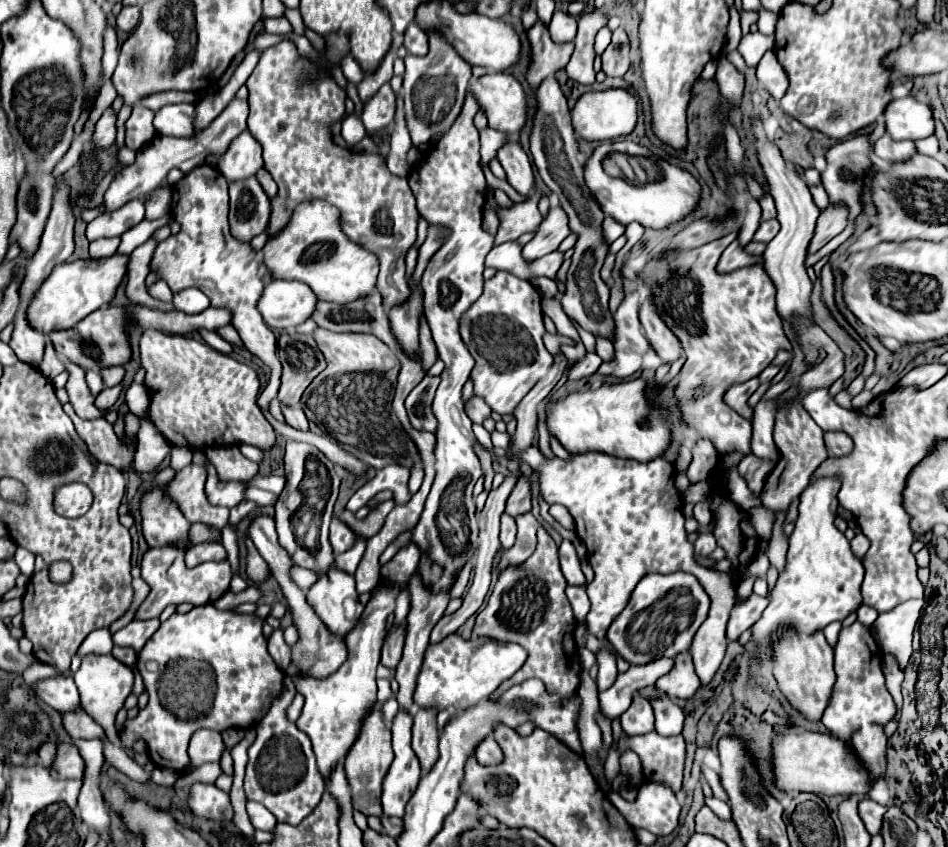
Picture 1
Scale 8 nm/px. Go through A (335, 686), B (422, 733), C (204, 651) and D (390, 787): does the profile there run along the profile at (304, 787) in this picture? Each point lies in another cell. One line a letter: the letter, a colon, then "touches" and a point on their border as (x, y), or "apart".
A: touches (312, 748)
B: apart
C: touches (272, 701)
D: apart

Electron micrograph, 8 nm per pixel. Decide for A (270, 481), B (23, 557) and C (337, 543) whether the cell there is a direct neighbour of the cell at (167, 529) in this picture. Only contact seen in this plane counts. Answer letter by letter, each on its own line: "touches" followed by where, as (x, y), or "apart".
A: apart
B: apart
C: apart

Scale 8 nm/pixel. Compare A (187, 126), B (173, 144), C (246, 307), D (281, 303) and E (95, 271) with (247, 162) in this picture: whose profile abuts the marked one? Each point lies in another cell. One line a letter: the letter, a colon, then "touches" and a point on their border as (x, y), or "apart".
A: apart
B: touches (231, 142)
C: touches (222, 176)
D: apart
E: apart

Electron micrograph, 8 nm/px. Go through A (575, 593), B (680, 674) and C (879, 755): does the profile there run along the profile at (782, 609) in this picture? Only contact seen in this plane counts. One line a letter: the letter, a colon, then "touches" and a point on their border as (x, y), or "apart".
A: apart
B: apart
C: apart

